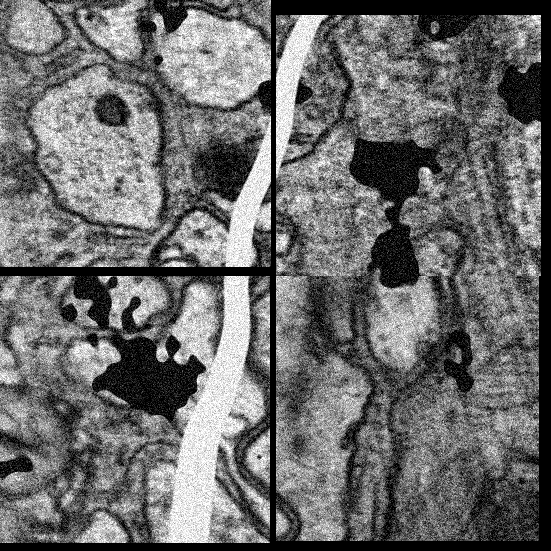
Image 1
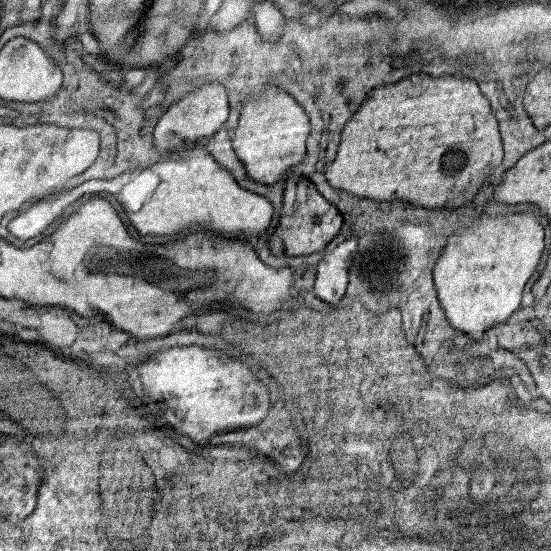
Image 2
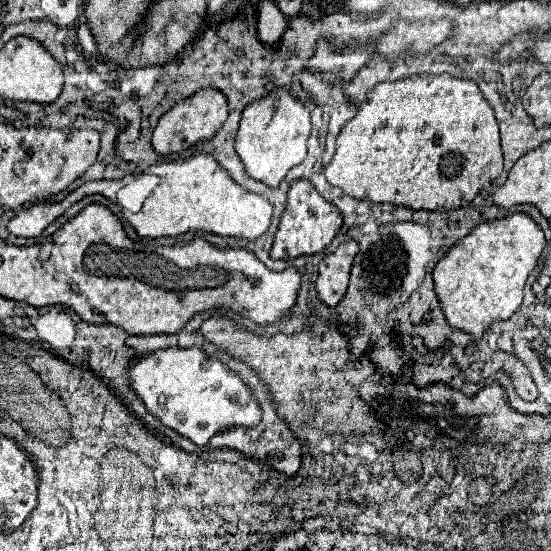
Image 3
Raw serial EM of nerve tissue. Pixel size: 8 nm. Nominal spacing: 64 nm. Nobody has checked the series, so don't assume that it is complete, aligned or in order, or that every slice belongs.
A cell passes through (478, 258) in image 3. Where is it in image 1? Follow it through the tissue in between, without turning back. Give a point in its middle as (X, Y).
(220, 62)

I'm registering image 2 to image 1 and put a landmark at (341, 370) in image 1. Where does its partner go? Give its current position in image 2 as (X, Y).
(167, 313)

